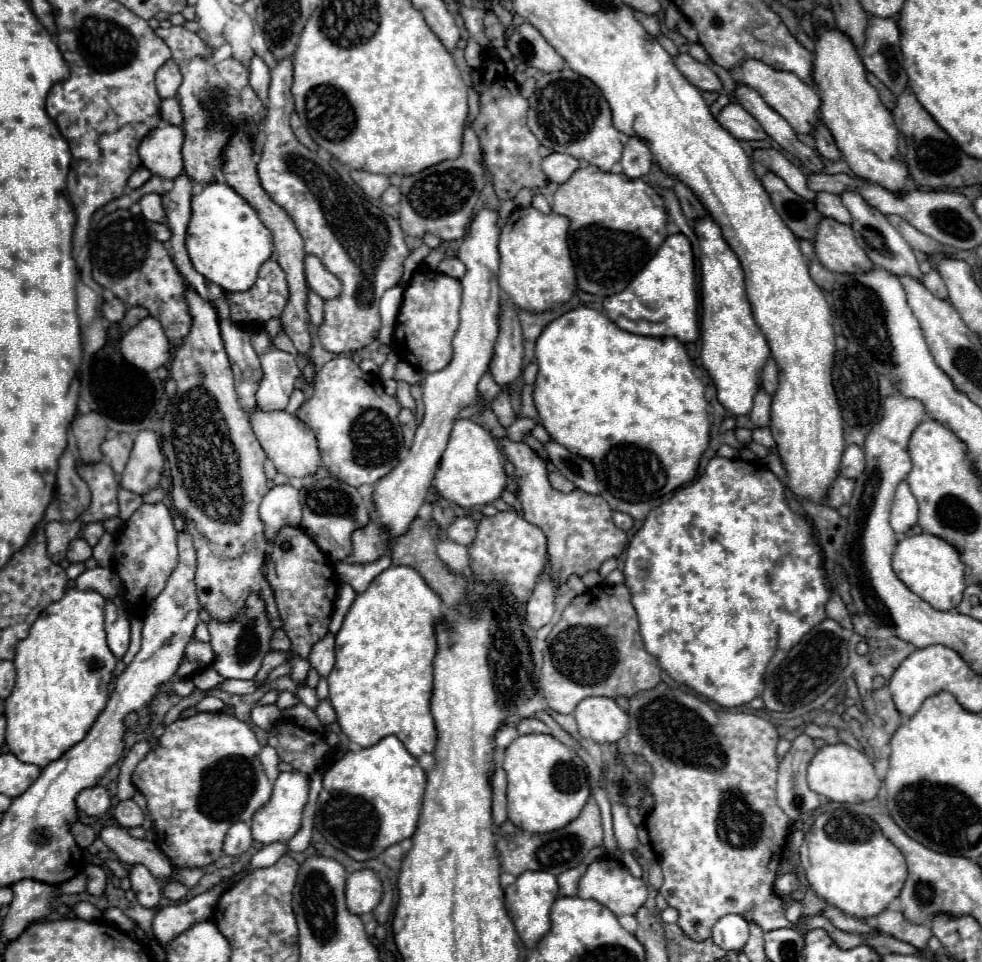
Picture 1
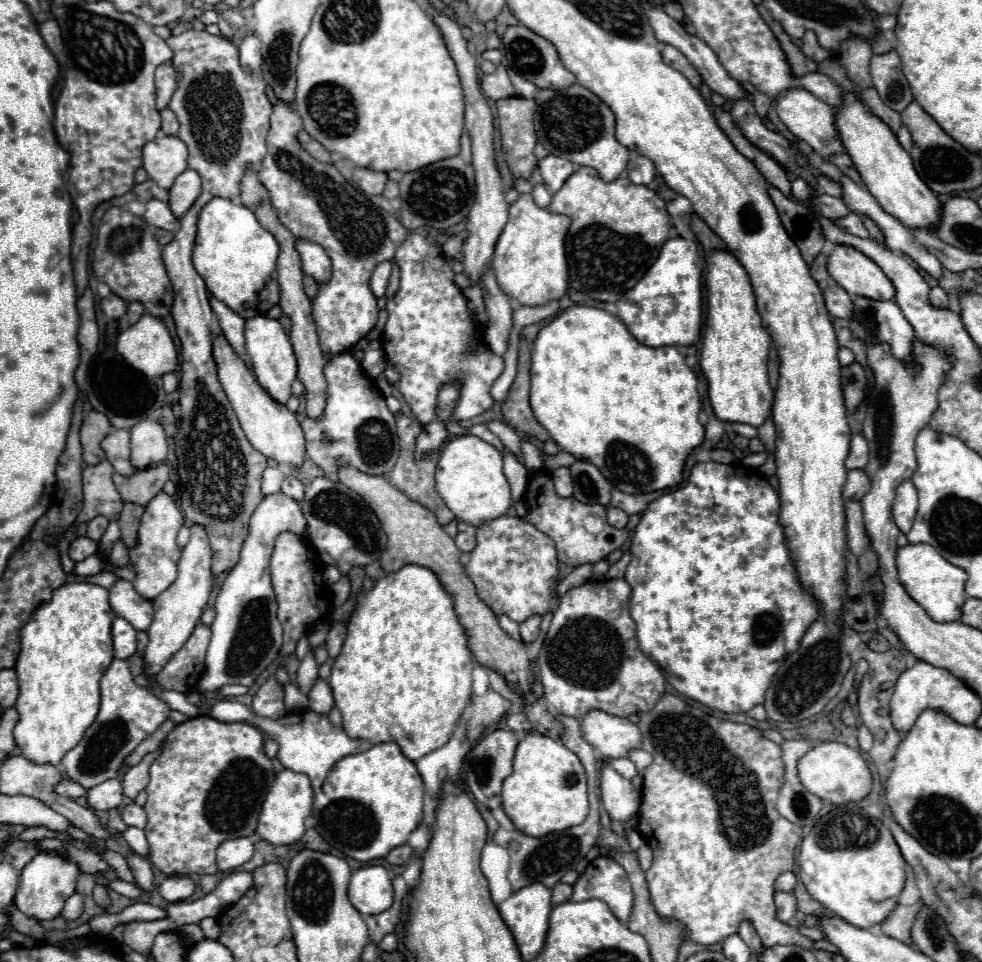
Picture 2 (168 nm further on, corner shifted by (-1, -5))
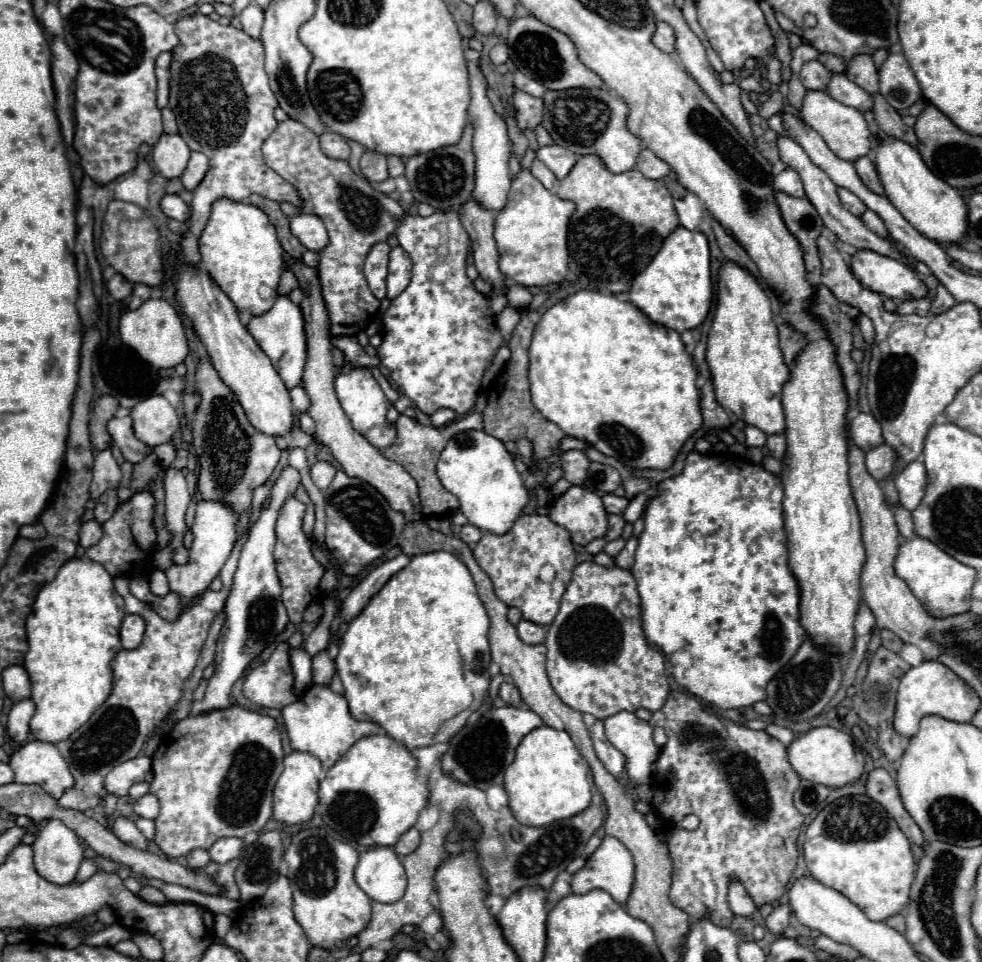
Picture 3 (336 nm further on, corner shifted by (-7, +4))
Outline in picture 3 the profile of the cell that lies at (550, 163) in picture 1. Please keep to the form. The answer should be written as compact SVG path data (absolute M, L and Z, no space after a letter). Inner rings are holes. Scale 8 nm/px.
M553 144L553 146L543 146L543 148L539 148L539 150L537 150L537 158L539 158L559 180L563 180L563 178L567 176L567 172L575 166L575 162L577 162L579 156L575 156L573 152L567 152L567 148L563 148L563 146Z

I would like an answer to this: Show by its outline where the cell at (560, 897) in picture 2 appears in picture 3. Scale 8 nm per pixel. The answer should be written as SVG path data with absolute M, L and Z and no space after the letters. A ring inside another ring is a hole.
M561 872L555 878L555 882L549 888L549 892L547 892L547 904L549 906L555 906L567 894L571 894L571 874L569 872Z

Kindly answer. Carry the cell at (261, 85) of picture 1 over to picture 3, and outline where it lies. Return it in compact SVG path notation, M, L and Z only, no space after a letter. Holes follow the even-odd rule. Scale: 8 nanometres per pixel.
M249 4L241 14L239 14L239 22L243 26L243 30L253 36L259 38L259 32L263 28L263 10L255 4Z

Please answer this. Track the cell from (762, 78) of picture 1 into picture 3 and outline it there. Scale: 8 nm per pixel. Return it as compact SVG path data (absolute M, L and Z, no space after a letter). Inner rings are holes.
M807 92L803 106L801 106L801 118L821 134L821 138L827 142L827 146L843 160L855 162L861 156L867 156L871 152L871 132L867 128L867 122L863 114L851 106L845 106L837 100L833 100L827 92Z

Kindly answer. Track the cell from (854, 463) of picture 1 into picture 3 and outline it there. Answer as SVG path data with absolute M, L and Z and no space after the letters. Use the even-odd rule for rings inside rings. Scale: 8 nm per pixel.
M857 412L851 422L849 422L849 434L853 438L853 442L863 448L865 452L869 452L871 448L883 444L883 434L881 434L881 426L879 422L865 412Z

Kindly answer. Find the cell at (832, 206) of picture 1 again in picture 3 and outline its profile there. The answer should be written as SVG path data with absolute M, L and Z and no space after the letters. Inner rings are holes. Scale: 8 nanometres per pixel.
M867 210L867 212L861 216L861 220L863 220L863 224L865 224L871 232L875 232L877 236L881 236L881 238L889 238L889 240L891 240L891 236L889 236L889 232L887 232L883 220L881 220L873 210Z

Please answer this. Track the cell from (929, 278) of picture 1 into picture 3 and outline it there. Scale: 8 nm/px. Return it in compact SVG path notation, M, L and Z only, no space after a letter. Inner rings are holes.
M939 284L939 288L937 288L937 296L933 298L933 302L931 302L931 312L933 314L943 314L943 312L947 312L949 308L953 308L957 302L955 302L955 298L949 294L949 290L945 288L945 286L941 286Z

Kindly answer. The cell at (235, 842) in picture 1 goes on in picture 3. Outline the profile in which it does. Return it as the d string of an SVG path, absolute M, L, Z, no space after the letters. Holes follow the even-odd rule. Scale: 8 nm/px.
M219 838L209 848L209 856L211 856L213 862L225 864L225 862L231 862L233 858L237 858L241 850L243 850L243 840L241 838Z

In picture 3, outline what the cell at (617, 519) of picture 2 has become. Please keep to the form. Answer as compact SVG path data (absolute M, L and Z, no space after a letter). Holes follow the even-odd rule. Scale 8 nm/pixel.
M603 494L601 500L603 500L605 510L611 514L623 514L623 510L629 504L629 500L625 496L615 496L615 494Z

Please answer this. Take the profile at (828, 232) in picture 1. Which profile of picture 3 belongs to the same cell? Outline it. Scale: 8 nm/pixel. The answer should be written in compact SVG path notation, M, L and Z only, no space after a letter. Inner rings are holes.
M859 250L851 256L851 272L863 286L893 300L927 296L925 282L911 266L871 250Z

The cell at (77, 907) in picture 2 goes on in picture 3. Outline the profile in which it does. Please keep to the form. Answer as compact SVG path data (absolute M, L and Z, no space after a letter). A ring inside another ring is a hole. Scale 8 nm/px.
M85 858L79 866L79 872L77 872L77 882L85 882L89 876L93 876L97 872L97 864L93 858Z

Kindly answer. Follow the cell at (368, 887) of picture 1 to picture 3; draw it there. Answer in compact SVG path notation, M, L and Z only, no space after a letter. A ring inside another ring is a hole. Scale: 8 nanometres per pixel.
M373 846L363 852L355 868L359 888L377 902L397 902L405 894L407 876L399 856L387 846Z

